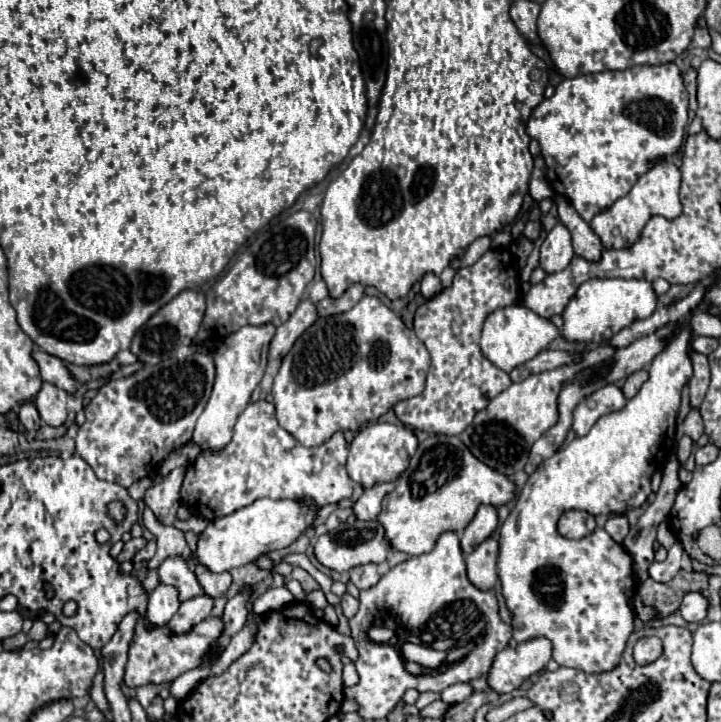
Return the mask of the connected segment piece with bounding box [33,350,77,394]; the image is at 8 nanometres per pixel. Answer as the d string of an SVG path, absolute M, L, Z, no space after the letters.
M35 350L33 358L39 364L39 372L41 372L41 378L45 382L55 384L55 386L63 388L69 394L77 390L77 382L73 380L73 376L69 374L69 370L65 368L63 360L57 360L57 356L51 356L51 354L41 352L41 350Z

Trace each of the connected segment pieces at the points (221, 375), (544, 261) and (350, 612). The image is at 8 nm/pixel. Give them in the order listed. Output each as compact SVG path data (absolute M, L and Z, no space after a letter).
M261 324L261 326L243 326L237 332L229 334L215 350L213 360L217 368L215 384L211 398L203 410L203 414L197 420L193 442L199 444L203 450L221 450L233 436L233 424L237 416L245 410L249 404L249 398L257 384L261 382L265 368L267 368L267 350L275 336L273 324Z
M559 222L555 228L547 234L547 238L541 244L541 268L547 274L563 270L571 258L575 256L573 252L573 242L571 242L571 232Z
M345 594L345 596L341 598L341 608L343 608L343 614L345 614L347 618L353 618L353 616L357 614L359 600L357 600L357 598L353 598L351 594Z

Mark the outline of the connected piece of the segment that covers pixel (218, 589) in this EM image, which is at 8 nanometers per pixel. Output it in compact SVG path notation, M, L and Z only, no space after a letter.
M195 564L195 574L197 574L197 580L199 584L203 586L205 594L217 598L217 596L223 596L227 592L227 588L231 586L231 574L229 572L221 572L221 574L215 574L211 572L209 568L205 568L203 564Z

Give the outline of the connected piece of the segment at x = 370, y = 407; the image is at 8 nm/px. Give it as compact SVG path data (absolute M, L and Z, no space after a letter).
M363 296L351 310L319 318L297 338L289 354L283 358L271 392L277 422L305 446L323 444L333 432L357 430L365 422L377 420L395 402L421 394L429 364L429 352L415 332L407 328L403 320L377 296Z

